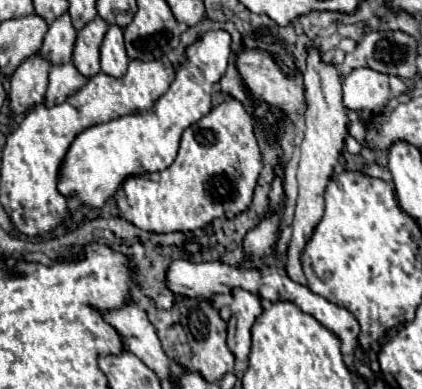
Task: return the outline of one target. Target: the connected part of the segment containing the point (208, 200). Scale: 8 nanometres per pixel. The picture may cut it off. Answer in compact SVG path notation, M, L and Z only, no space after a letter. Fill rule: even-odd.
M228 97L208 115L204 115L198 123L190 125L182 135L178 163L174 165L178 167L170 167L154 175L148 173L128 177L122 185L124 201L117 201L120 217L150 233L172 233L172 231L194 231L208 225L212 219L234 217L240 211L244 211L252 201L252 191L262 169L262 157L252 131L252 119L242 107L242 103L236 101L234 97Z

